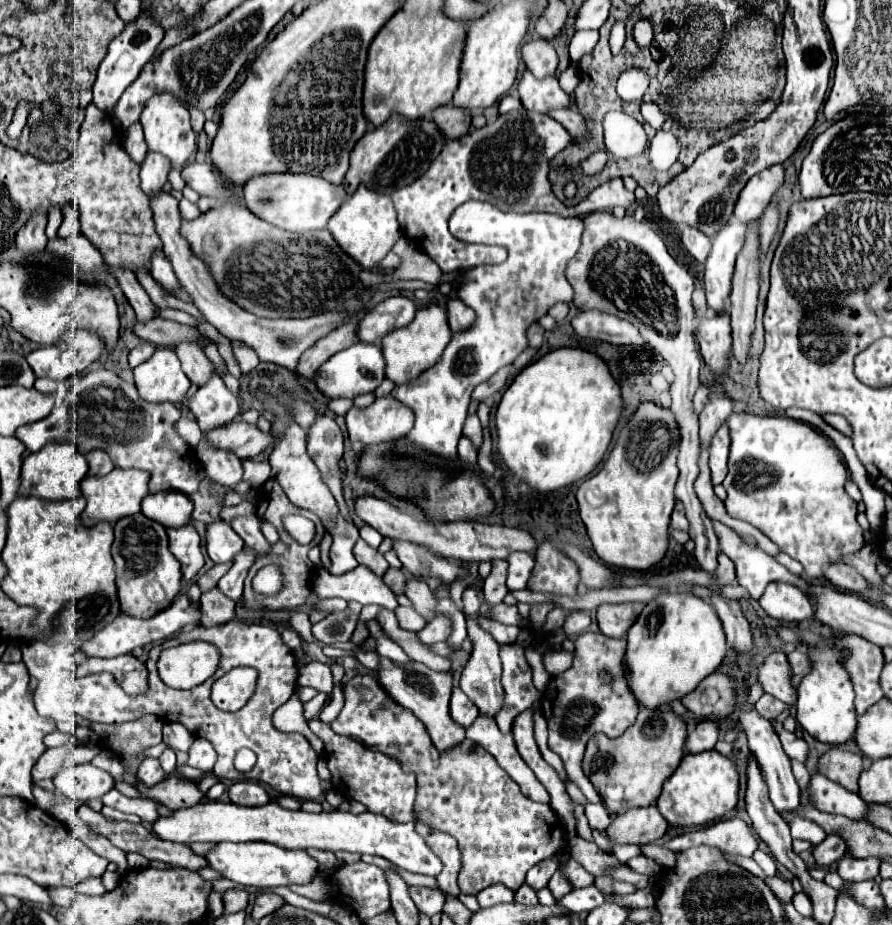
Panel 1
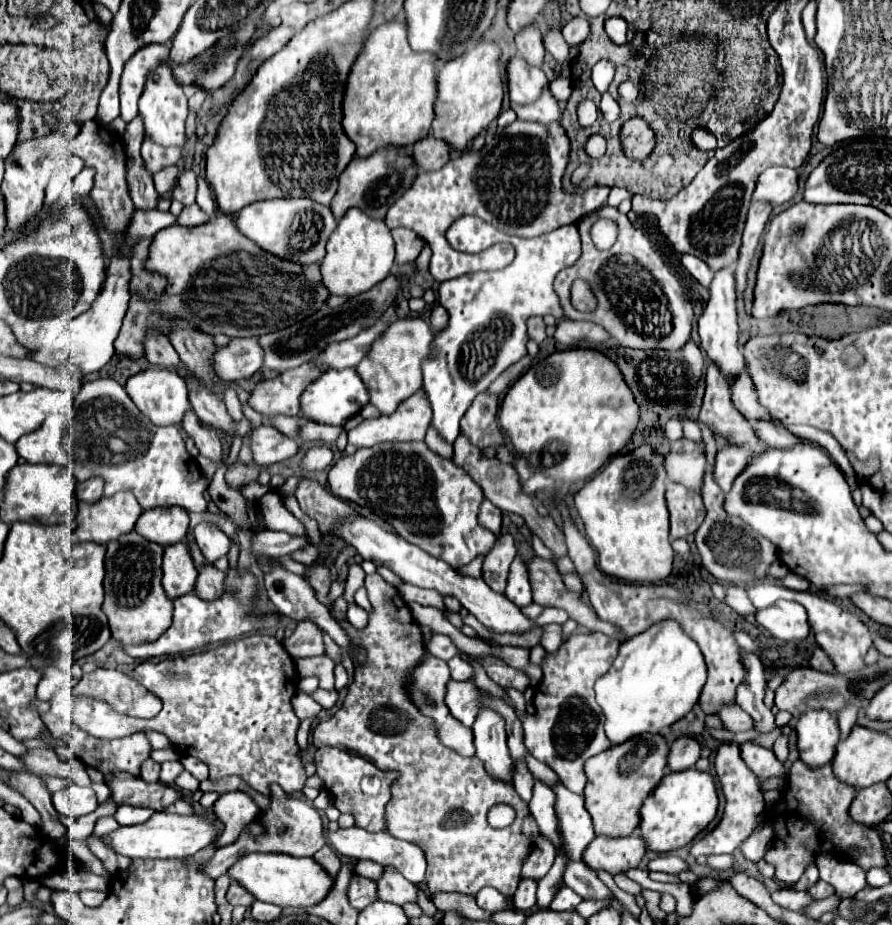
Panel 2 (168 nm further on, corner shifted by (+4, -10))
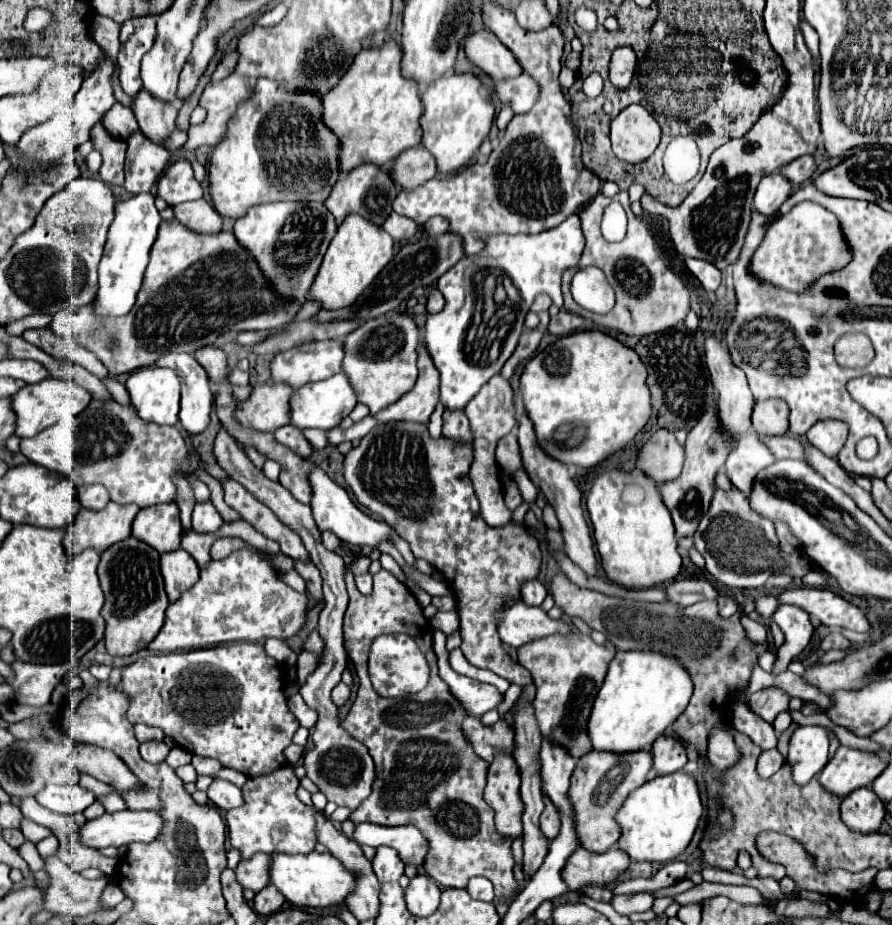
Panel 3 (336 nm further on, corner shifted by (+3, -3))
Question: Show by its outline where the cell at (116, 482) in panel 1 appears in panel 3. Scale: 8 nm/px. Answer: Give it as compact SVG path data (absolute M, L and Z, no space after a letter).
M110 501L102 511L80 509L74 523L66 529L64 547L68 555L78 555L84 549L104 553L110 545L130 537L132 521L138 513L134 505L118 505Z

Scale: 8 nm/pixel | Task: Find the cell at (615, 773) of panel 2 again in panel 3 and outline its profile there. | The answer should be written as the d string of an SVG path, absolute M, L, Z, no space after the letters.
M590 751L578 759L578 765L570 777L568 799L574 811L574 829L578 843L590 853L606 853L616 845L620 837L620 827L614 821L614 815L626 801L626 797L646 783L648 771L652 767L650 751L634 751L626 755L618 753L600 753Z

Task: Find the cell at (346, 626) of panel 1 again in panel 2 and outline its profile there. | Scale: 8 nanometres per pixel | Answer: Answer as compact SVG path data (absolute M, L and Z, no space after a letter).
M351 564L349 566L349 576L345 580L345 592L343 592L343 598L347 600L347 604L353 604L353 594L363 586L363 580L365 580L365 572L359 564Z

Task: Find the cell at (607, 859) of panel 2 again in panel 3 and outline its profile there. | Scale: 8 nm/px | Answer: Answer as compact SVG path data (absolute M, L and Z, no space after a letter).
M578 847L570 859L566 859L562 879L570 891L578 893L580 887L586 885L614 883L628 865L630 857L624 851L618 851L618 847L612 847L602 855L590 855L590 851L582 851L582 847Z

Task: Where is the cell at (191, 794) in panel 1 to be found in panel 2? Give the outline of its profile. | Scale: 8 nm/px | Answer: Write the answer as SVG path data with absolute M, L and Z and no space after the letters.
M113 774L105 776L109 788L113 790L113 800L117 804L131 806L151 806L155 812L163 812L167 806L179 800L179 790L175 786L157 782L147 784L143 778L135 778L131 774Z

